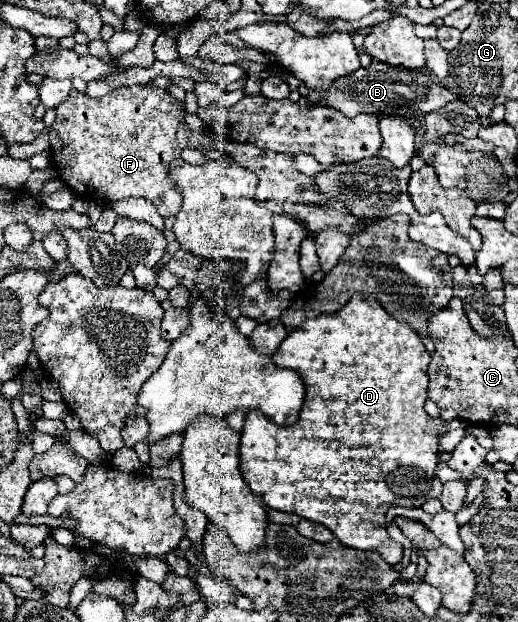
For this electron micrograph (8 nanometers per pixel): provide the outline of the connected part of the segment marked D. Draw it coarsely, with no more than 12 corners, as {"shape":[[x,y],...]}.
{"shape":[[353,296],[277,348],[307,394],[258,410],[267,508],[395,566],[391,506],[441,496],[431,354]]}

